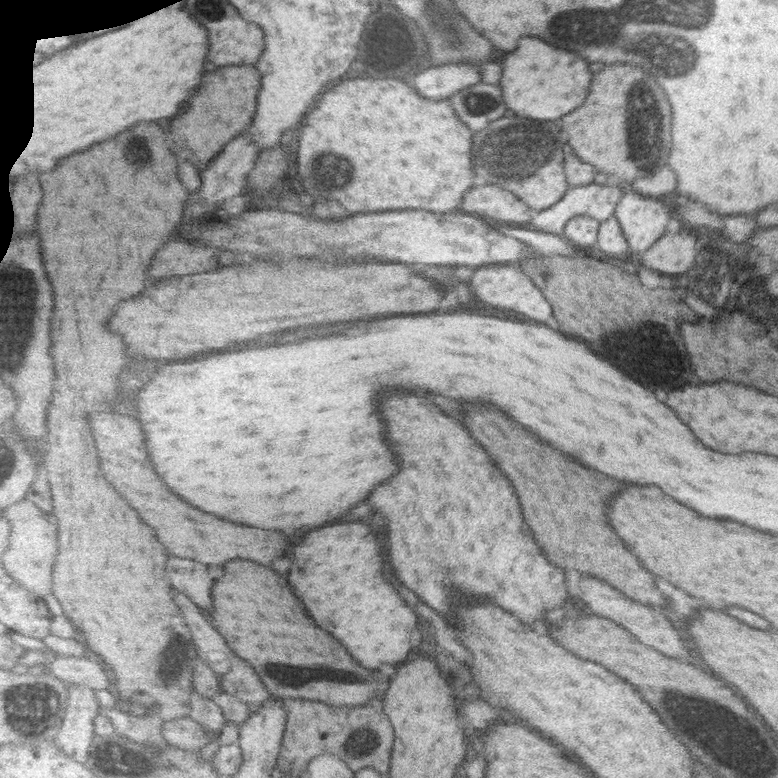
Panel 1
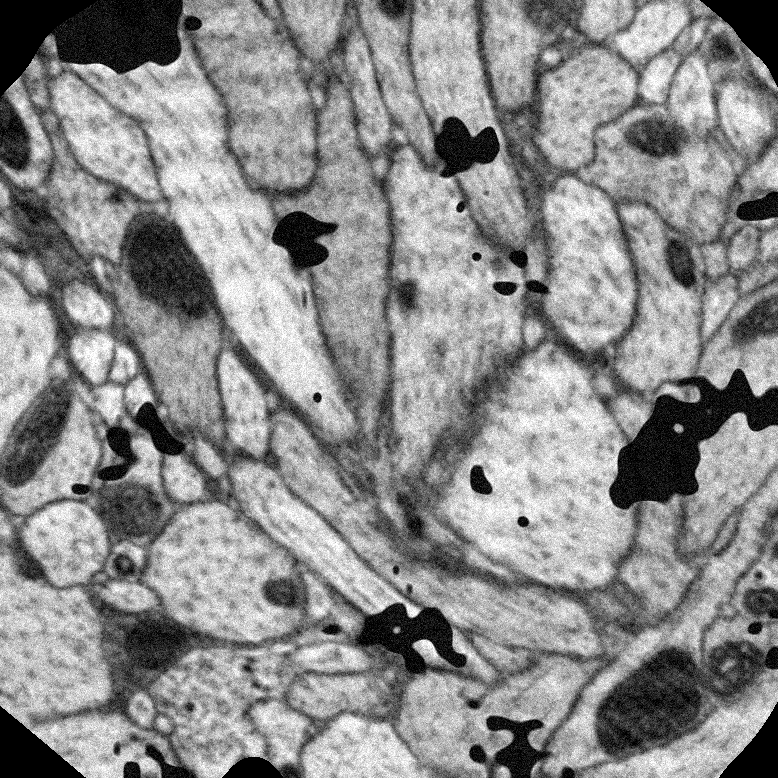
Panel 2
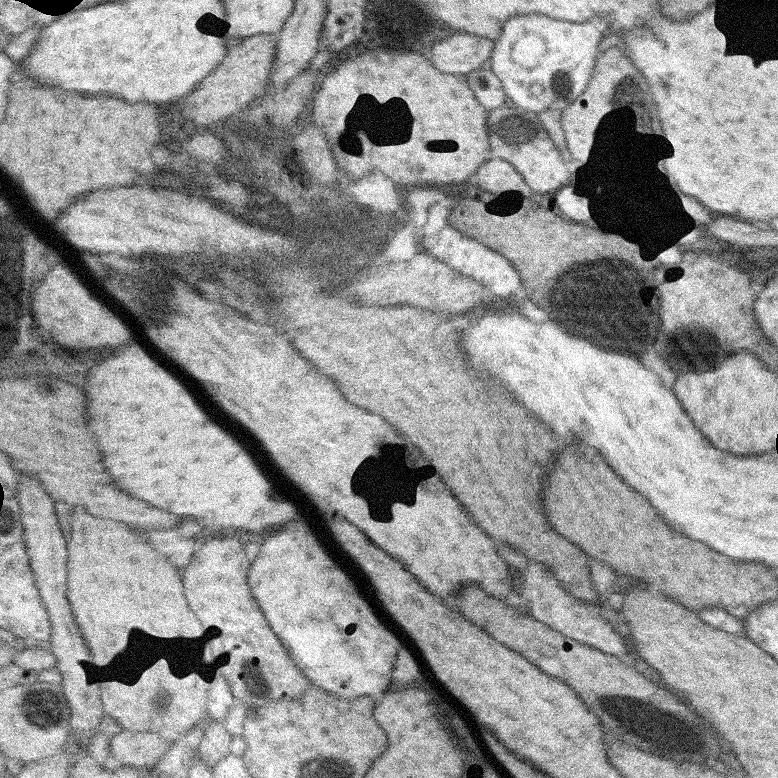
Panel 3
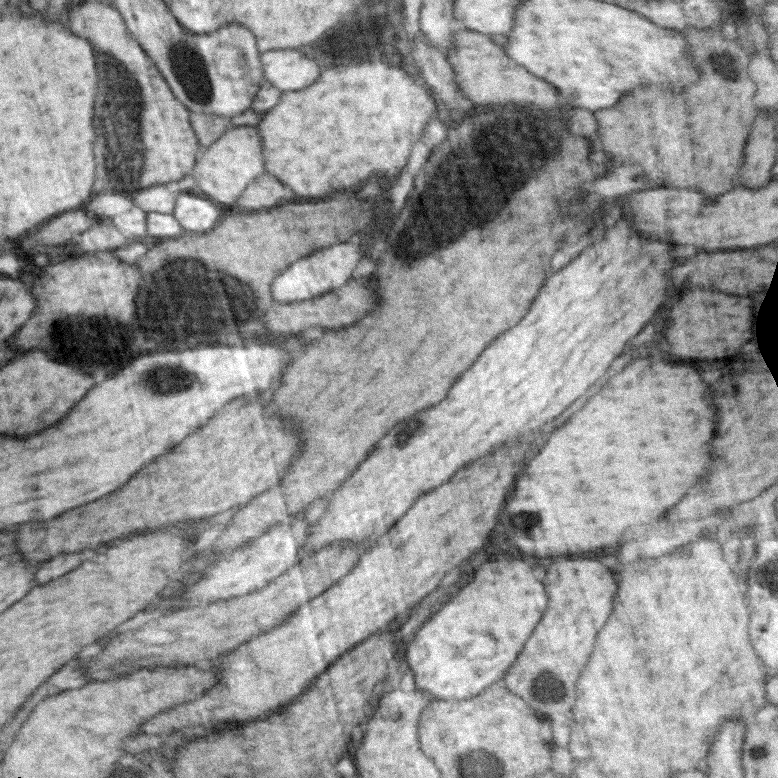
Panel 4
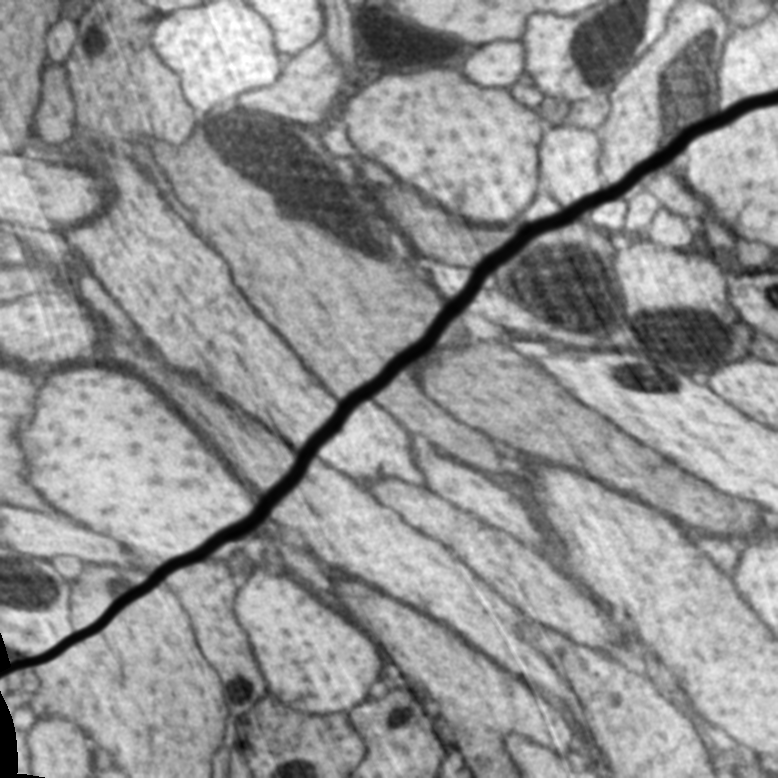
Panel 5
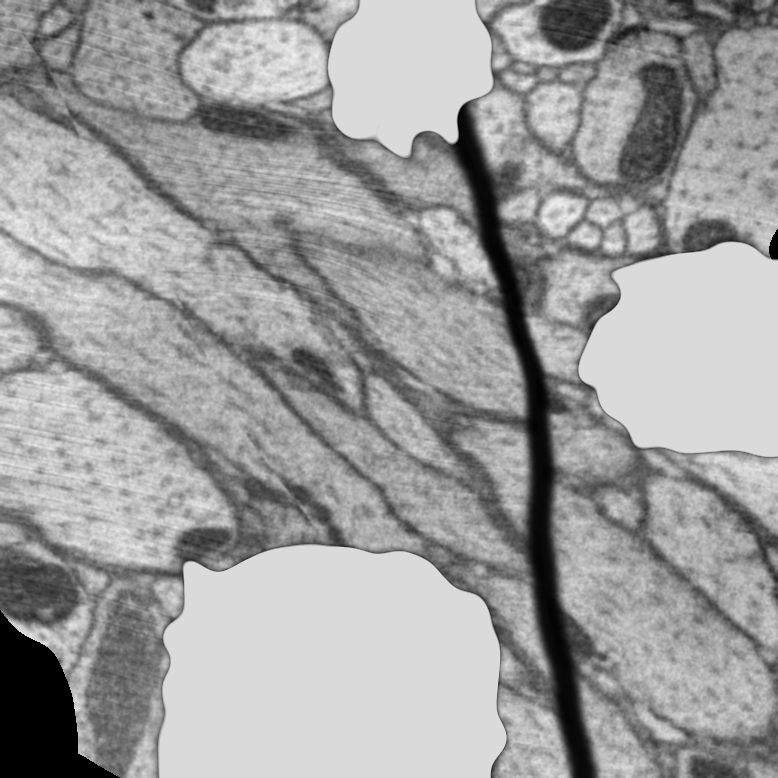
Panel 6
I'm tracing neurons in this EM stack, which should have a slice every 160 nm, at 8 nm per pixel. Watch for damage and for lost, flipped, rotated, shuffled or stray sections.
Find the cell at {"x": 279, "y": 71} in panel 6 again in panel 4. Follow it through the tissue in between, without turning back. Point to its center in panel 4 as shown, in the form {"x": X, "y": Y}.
{"x": 585, "y": 46}

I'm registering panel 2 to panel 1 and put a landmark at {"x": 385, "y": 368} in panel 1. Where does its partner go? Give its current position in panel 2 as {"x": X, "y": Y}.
{"x": 386, "y": 430}

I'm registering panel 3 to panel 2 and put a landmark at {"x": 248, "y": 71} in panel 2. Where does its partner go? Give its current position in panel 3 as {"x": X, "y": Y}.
{"x": 690, "y": 567}

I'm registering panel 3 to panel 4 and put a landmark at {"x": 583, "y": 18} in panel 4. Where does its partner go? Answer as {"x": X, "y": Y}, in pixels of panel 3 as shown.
{"x": 180, "y": 6}

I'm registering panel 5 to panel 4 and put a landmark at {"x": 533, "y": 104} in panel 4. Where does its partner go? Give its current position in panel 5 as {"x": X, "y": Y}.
{"x": 239, "y": 120}

